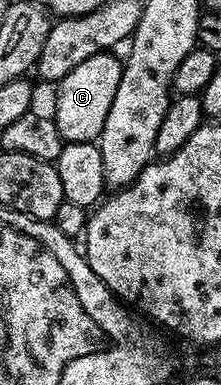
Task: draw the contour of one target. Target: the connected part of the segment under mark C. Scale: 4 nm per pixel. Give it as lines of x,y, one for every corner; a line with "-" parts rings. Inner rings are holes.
111,51
90,56
57,83
57,106
53,120
65,143
94,142
103,131
122,75
121,59
115,56

